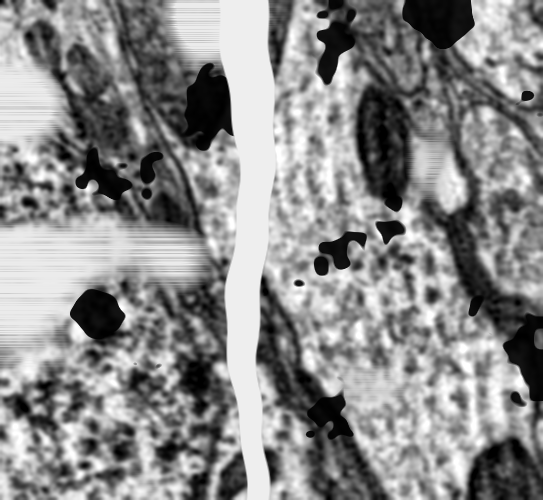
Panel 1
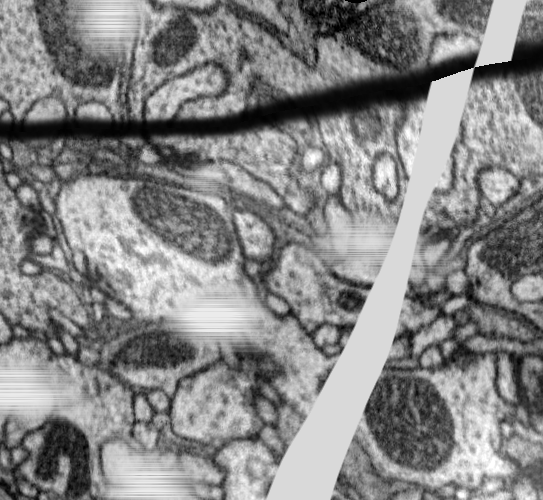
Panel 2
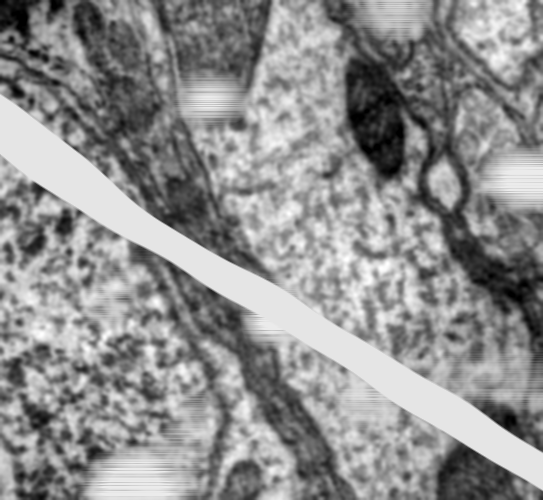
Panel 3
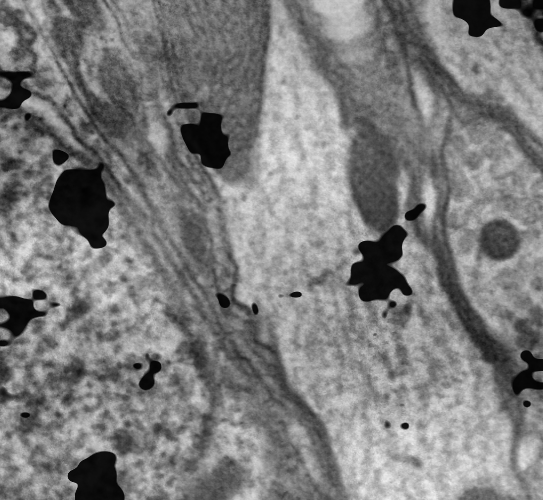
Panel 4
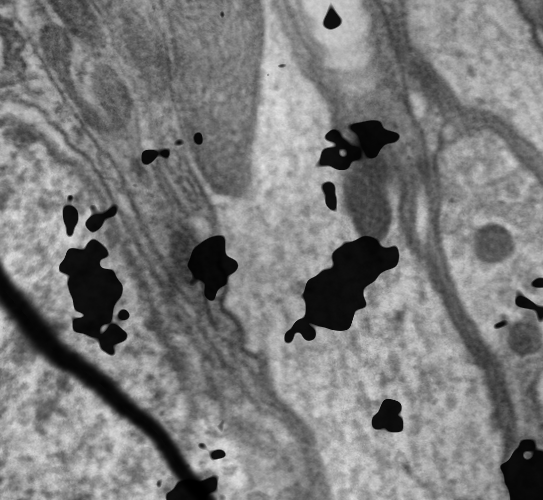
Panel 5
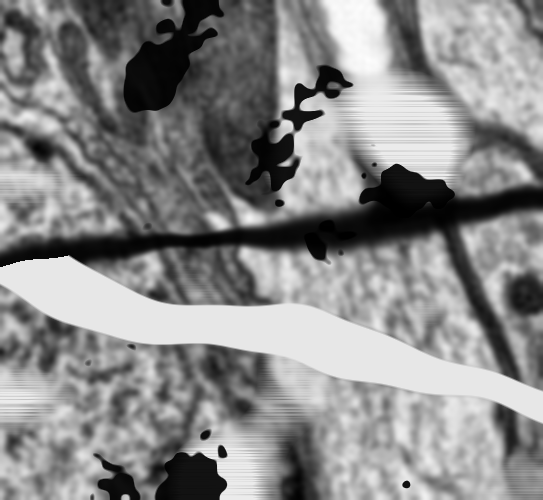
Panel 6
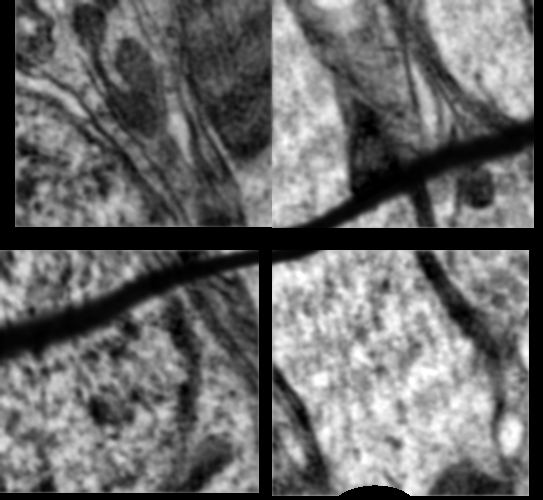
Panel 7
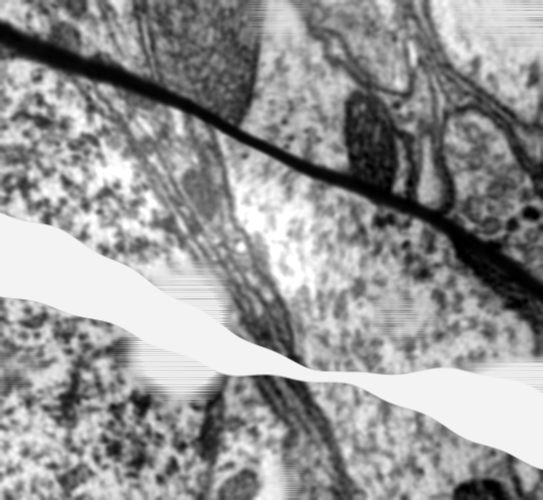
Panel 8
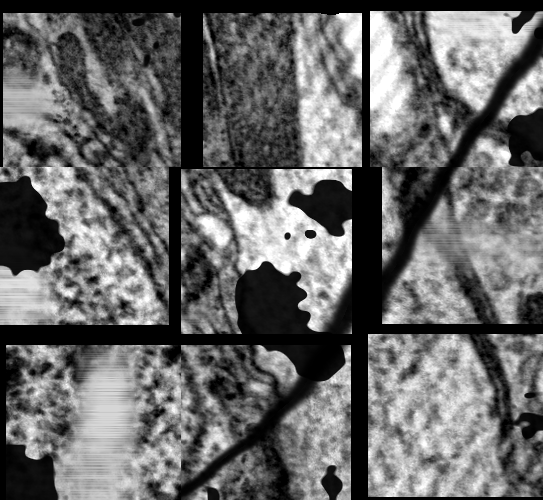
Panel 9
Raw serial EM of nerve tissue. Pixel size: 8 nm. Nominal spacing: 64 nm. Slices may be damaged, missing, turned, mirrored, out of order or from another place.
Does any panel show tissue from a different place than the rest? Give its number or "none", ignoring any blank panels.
2

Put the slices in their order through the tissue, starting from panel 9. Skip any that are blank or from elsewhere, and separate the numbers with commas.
9, 6, 5, 4, 7, 8, 1, 3

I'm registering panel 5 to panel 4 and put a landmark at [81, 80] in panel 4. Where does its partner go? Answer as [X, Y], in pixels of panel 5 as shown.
[72, 87]

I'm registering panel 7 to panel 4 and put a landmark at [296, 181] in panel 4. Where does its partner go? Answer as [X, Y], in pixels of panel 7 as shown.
[296, 180]

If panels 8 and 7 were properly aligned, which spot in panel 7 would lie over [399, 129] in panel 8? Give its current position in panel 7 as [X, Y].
[404, 141]

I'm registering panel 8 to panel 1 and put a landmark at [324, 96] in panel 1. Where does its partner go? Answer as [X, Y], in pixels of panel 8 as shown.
[301, 90]

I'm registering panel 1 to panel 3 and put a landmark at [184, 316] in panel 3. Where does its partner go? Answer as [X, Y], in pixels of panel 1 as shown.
[176, 299]

